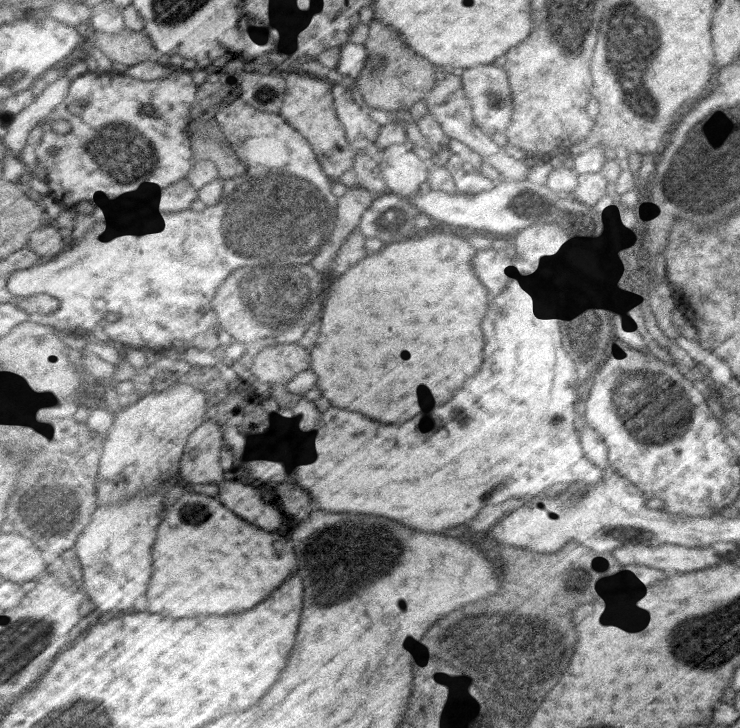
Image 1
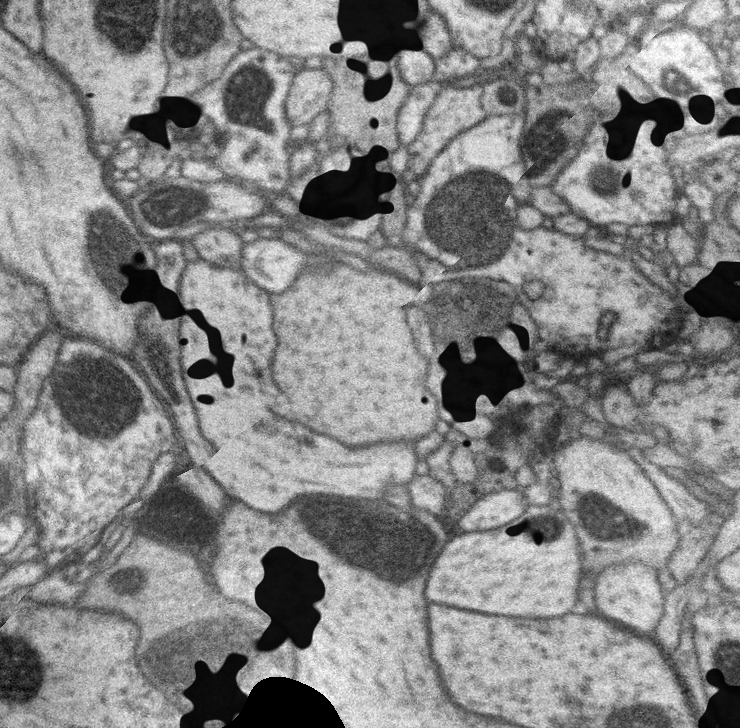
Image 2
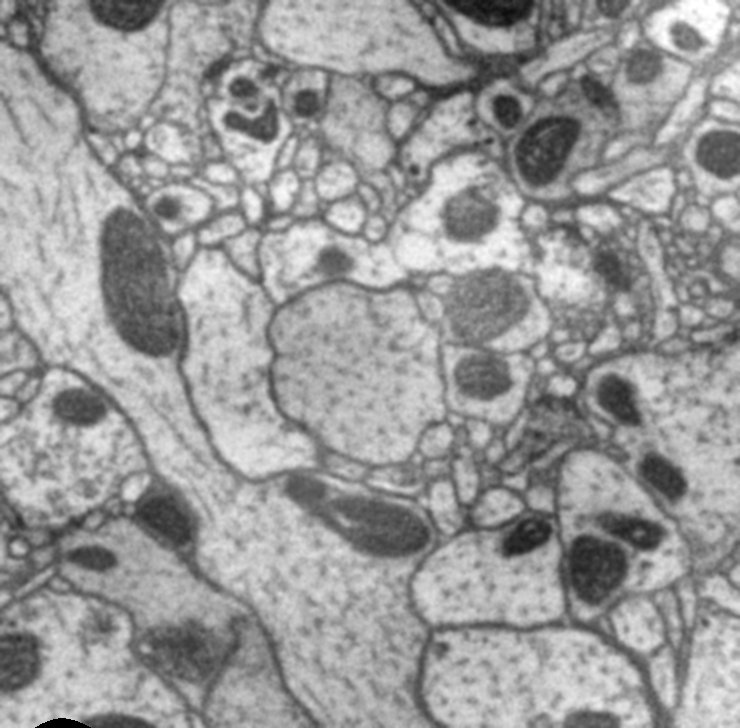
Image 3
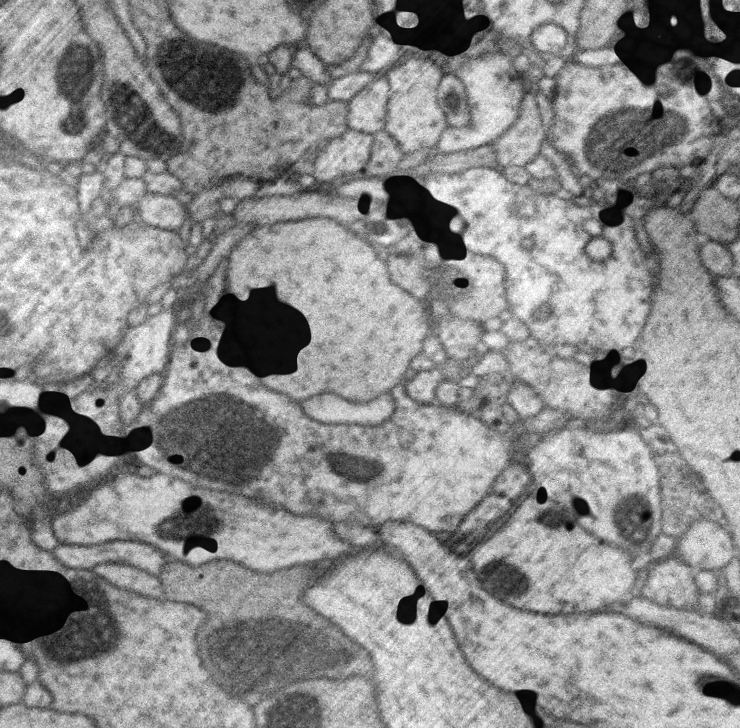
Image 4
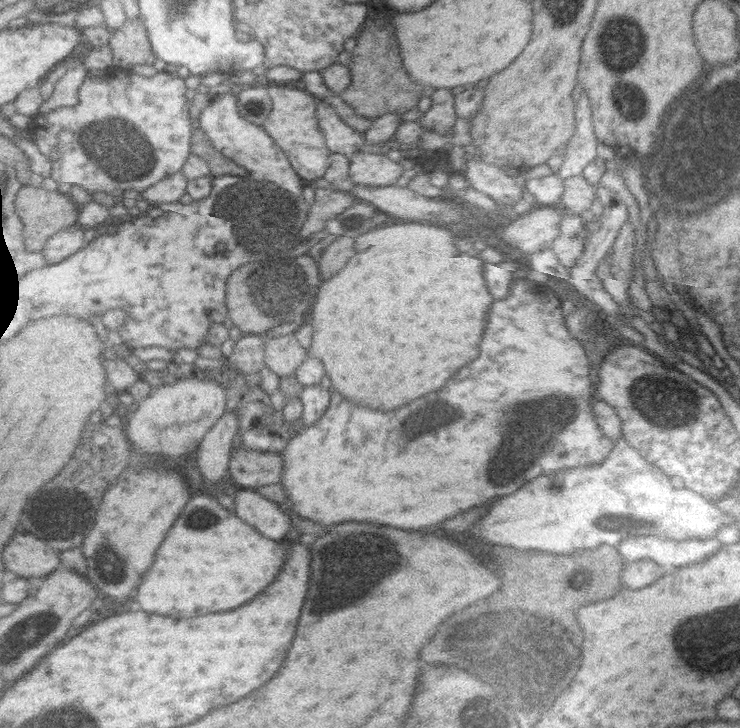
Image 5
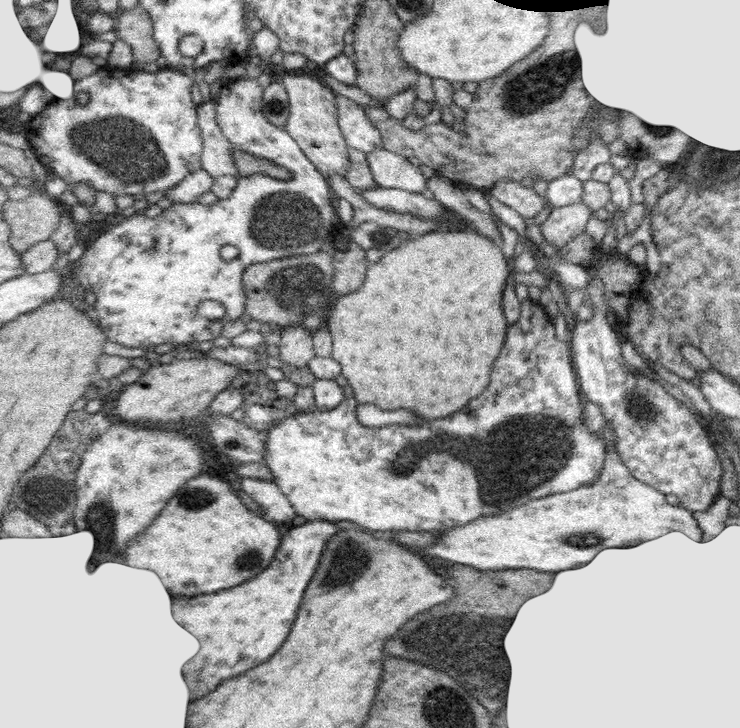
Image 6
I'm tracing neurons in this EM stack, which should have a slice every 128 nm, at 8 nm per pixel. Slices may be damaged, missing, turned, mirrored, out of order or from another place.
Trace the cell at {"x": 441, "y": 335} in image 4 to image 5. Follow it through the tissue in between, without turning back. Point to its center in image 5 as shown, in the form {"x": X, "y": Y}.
{"x": 285, "y": 356}

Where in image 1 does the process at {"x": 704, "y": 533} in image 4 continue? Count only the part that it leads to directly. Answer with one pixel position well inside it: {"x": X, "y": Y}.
{"x": 18, "y": 560}

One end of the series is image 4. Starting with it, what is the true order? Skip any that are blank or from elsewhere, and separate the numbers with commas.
4, 6, 5, 1, 2, 3

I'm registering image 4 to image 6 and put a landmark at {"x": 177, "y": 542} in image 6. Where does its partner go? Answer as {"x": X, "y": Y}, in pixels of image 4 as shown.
{"x": 566, "y": 560}

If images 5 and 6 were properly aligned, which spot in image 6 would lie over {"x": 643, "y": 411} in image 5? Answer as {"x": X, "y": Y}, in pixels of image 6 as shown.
{"x": 628, "y": 425}

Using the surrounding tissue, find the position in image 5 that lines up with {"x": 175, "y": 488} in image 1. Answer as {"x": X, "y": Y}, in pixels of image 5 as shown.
{"x": 184, "y": 494}

